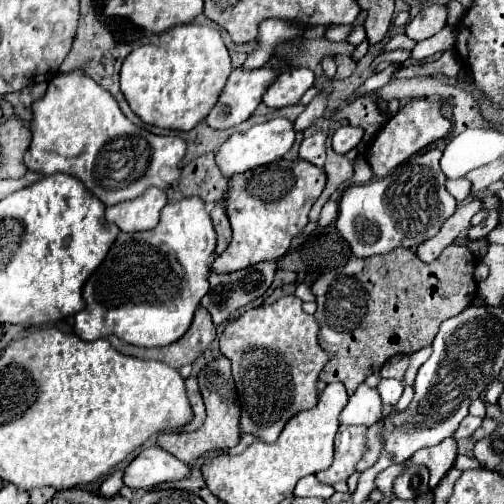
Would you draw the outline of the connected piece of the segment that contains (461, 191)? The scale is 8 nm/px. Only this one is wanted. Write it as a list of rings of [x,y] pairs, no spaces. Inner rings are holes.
[[[467,179],[447,181],[447,191],[449,191],[457,201],[463,201],[463,199],[467,199],[469,193],[471,193],[471,181],[467,181]]]

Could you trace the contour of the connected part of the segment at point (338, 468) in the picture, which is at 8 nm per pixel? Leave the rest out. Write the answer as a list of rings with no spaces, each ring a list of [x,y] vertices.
[[[341,425],[335,437],[335,461],[315,477],[323,485],[347,481],[367,449],[367,425]]]

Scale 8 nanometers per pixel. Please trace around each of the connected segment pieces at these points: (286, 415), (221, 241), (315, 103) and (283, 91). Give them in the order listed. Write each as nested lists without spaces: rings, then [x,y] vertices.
[[[295,295],[281,297],[267,307],[245,311],[225,327],[219,339],[219,349],[223,355],[227,355],[227,359],[233,361],[233,379],[241,403],[241,433],[249,433],[265,443],[273,443],[293,415],[317,405],[317,377],[331,359],[331,353],[319,345],[317,321],[313,315],[301,309],[301,299]]]
[[[223,201],[215,203],[215,207],[211,209],[211,219],[213,219],[213,227],[217,231],[217,249],[215,249],[215,253],[219,255],[227,249],[227,245],[231,241],[231,223],[229,223]]]
[[[323,91],[319,97],[315,97],[307,107],[305,107],[305,111],[295,119],[295,123],[293,123],[293,127],[295,127],[295,131],[305,131],[307,127],[311,127],[321,115],[323,115],[323,111],[325,111],[325,107],[327,107],[327,91]]]
[[[311,69],[285,71],[279,75],[279,81],[275,81],[275,85],[271,85],[271,89],[263,95],[263,103],[273,109],[295,105],[311,85],[313,85]]]

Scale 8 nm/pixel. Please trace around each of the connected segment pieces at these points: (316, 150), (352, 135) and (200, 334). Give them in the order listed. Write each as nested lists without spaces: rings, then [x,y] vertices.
[[[323,131],[315,133],[311,139],[303,139],[303,143],[299,147],[299,157],[309,161],[309,163],[313,163],[319,169],[323,169],[325,157],[327,157],[325,139],[327,139],[327,133],[323,133]]]
[[[345,125],[345,127],[339,127],[335,133],[333,133],[333,149],[337,153],[347,153],[349,149],[353,149],[363,137],[363,129],[361,127],[353,127],[353,125]]]
[[[199,307],[195,311],[195,319],[193,319],[189,331],[173,345],[145,349],[145,347],[127,345],[125,341],[117,339],[115,335],[109,335],[107,341],[123,355],[131,355],[131,357],[139,357],[139,359],[157,359],[157,361],[163,361],[163,363],[179,369],[187,363],[193,363],[209,347],[213,337],[215,337],[215,325],[211,321],[211,315],[203,307]]]

